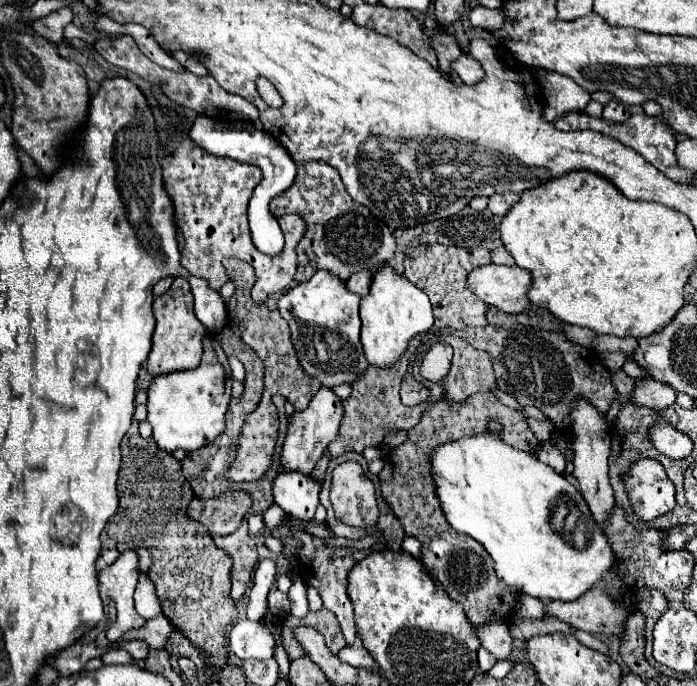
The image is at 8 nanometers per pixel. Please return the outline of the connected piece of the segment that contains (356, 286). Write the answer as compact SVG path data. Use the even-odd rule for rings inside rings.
M372 270L356 272L356 276L348 278L346 286L348 286L348 290L352 290L352 292L358 292L358 294L366 296L366 294L370 292L370 284L372 284L372 278L374 278L374 272L372 272Z

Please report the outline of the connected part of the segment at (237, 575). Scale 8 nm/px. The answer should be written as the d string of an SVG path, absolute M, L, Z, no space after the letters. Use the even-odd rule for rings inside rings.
M246 526L232 534L234 538L214 538L214 544L232 556L232 600L238 602L246 592L254 566L258 562L256 542L250 538Z

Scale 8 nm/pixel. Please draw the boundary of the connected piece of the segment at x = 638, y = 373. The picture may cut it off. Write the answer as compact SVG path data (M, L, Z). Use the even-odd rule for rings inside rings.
M634 358L626 360L626 362L624 362L624 366L622 366L622 370L624 370L628 376L632 376L632 378L642 378L642 376L646 376L644 368L640 368L640 364L636 364L636 360L634 360Z

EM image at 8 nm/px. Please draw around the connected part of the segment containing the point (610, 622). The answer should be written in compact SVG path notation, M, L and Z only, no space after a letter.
M596 584L590 592L574 602L548 602L548 614L596 636L620 636L630 610L604 592L604 584Z

